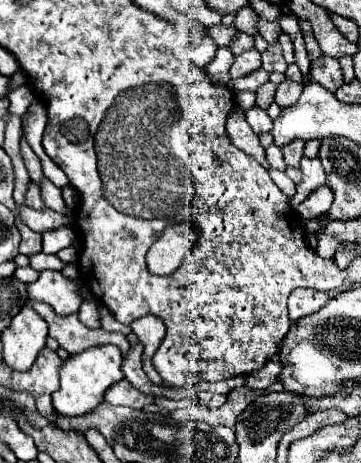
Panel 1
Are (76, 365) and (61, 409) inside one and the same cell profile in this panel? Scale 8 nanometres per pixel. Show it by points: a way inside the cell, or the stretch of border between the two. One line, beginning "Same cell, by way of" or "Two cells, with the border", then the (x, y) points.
Same cell, by way of (70, 402)

